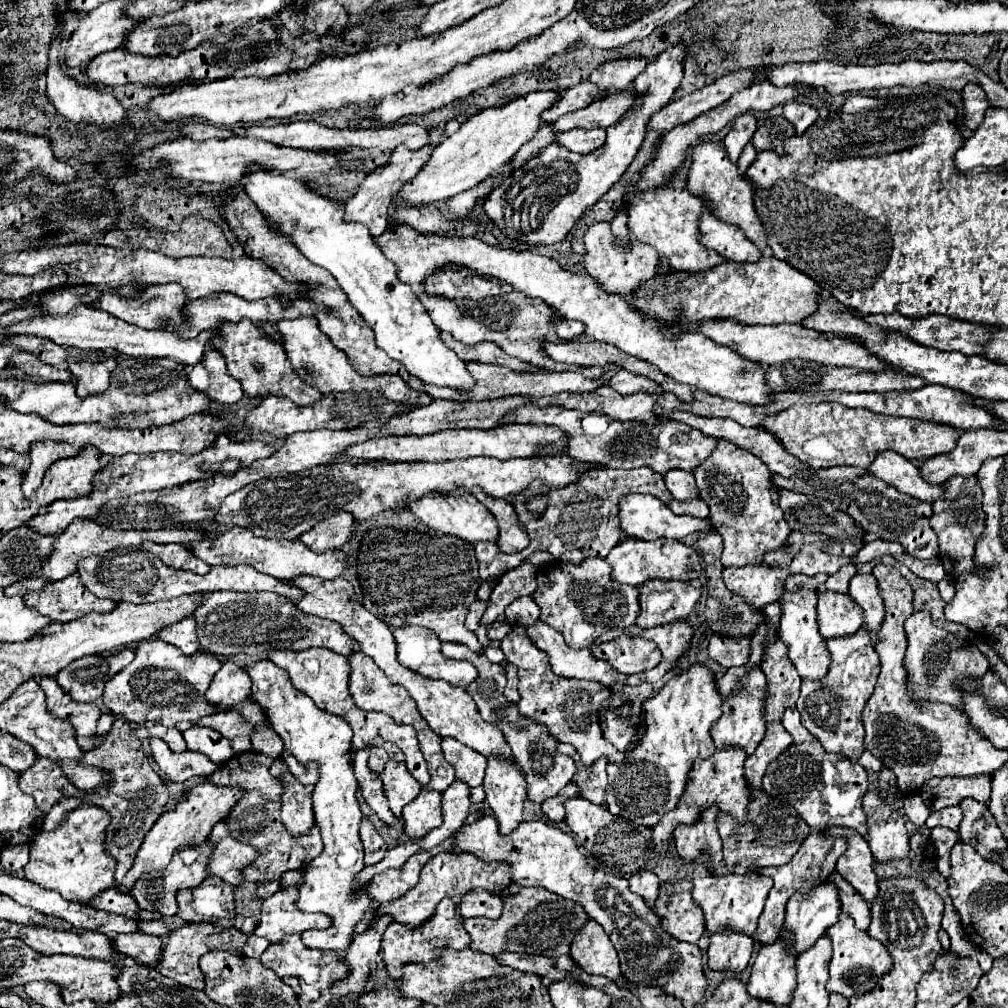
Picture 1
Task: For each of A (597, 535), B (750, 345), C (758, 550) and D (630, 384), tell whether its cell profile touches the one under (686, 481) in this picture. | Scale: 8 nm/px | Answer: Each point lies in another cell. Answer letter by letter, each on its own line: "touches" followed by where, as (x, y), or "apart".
A: touches (666, 487)
B: apart
C: touches (695, 484)
D: apart

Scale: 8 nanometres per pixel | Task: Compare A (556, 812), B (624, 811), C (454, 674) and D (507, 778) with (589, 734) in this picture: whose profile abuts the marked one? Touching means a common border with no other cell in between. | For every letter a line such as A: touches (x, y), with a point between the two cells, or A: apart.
A: apart
B: touches (619, 762)
C: apart
D: apart

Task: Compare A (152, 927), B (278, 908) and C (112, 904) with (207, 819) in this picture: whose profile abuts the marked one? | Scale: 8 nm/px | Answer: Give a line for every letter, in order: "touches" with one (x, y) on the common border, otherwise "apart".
A: apart
B: apart
C: touches (119, 890)

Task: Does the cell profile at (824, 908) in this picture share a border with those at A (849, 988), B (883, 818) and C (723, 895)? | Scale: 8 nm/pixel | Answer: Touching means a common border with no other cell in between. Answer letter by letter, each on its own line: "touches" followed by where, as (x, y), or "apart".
A: touches (834, 923)
B: apart
C: apart

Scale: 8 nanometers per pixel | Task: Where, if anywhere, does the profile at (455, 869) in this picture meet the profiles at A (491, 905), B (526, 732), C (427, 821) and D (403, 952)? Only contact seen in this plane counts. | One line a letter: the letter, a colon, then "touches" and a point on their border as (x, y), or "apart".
A: touches (475, 890)
B: apart
C: apart
D: touches (429, 918)

